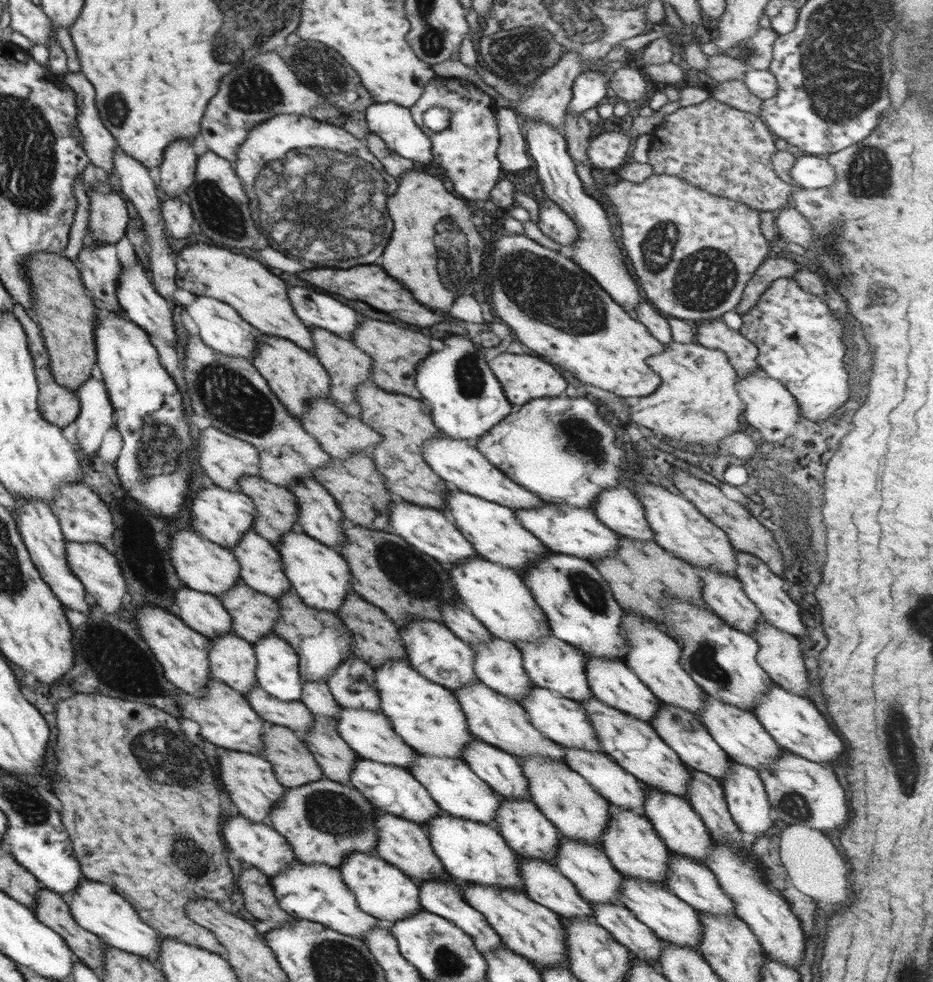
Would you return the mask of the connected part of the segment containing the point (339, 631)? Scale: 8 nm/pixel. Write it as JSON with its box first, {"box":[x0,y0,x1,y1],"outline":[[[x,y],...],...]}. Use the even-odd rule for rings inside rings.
{"box":[273,591,353,683],"outline":[[[294,591],[285,592],[276,599],[280,616],[273,632],[282,637],[299,656],[299,674],[303,682],[328,683],[335,668],[353,654],[351,632],[342,624],[336,613],[317,609],[307,604]]]}

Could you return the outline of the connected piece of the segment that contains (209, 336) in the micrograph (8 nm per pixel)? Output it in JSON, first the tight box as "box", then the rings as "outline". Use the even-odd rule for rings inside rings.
{"box":[185,295,258,359],"outline":[[[196,295],[194,301],[185,306],[185,312],[187,312],[189,321],[193,323],[196,333],[204,344],[221,352],[222,355],[253,359],[257,347],[258,336],[256,336],[256,333],[258,333],[258,330],[248,324],[234,310],[233,306],[209,296]]]}

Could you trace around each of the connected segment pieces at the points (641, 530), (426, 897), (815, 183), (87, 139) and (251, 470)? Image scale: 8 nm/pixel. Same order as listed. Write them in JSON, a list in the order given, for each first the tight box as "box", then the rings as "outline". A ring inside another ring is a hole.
[{"box":[592,487,656,543],"outline":[[[614,487],[602,491],[595,498],[592,511],[596,516],[600,516],[600,522],[618,532],[620,536],[656,543],[642,503],[626,487]]]},{"box":[417,881,504,954],"outline":[[[426,881],[424,884],[417,882],[420,889],[420,905],[424,911],[432,912],[445,920],[450,920],[452,924],[461,928],[466,934],[470,935],[473,940],[474,948],[483,954],[492,954],[498,952],[500,948],[504,948],[504,943],[500,939],[500,935],[490,926],[486,918],[471,908],[463,899],[462,893],[458,892],[458,888],[454,884],[442,884],[440,881]]]},{"box":[789,154,835,189],"outline":[[[804,154],[795,158],[789,177],[804,189],[819,189],[835,183],[835,170],[825,156]]]},{"box":[63,73,118,173],"outline":[[[63,73],[63,82],[76,93],[77,128],[84,136],[83,149],[100,173],[113,172],[113,154],[118,149],[116,139],[103,125],[95,103],[92,83],[81,73]]]},{"box":[196,427,260,492],"outline":[[[213,427],[204,428],[196,443],[198,443],[197,456],[200,468],[204,469],[206,475],[214,481],[215,485],[236,492],[239,491],[237,480],[242,476],[244,478],[246,476],[260,478],[260,456],[252,444],[233,438]]]}]

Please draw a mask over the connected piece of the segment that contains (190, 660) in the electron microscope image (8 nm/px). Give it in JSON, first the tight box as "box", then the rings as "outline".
{"box":[135,604,212,697],"outline":[[[142,604],[135,623],[144,642],[164,668],[165,678],[184,693],[197,697],[205,695],[208,680],[212,678],[208,654],[209,638],[190,628],[179,616],[152,604]]]}

